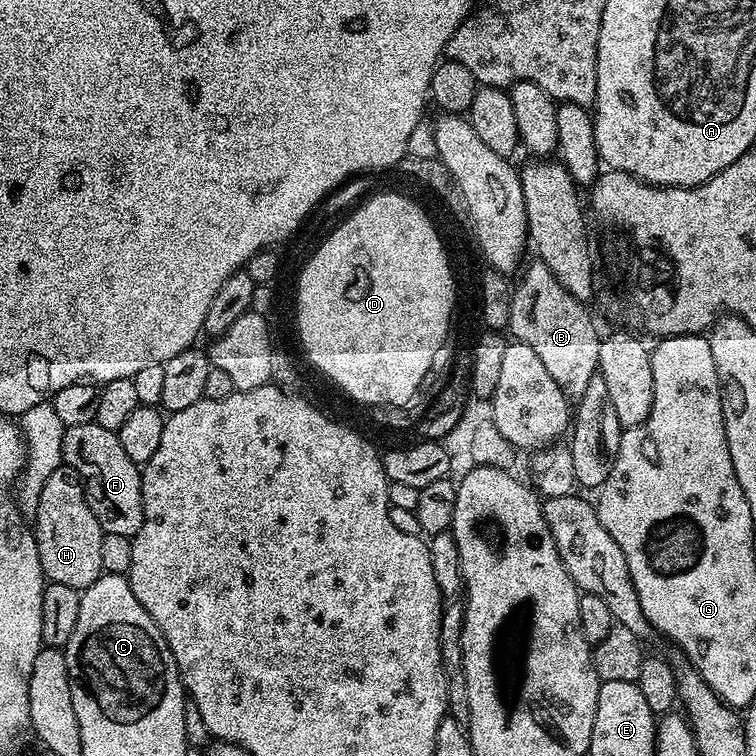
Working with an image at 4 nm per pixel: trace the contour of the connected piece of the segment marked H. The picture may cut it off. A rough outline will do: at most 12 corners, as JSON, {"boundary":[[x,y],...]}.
{"boundary":[[80,475],[46,478],[34,517],[45,581],[102,574],[105,533]]}

